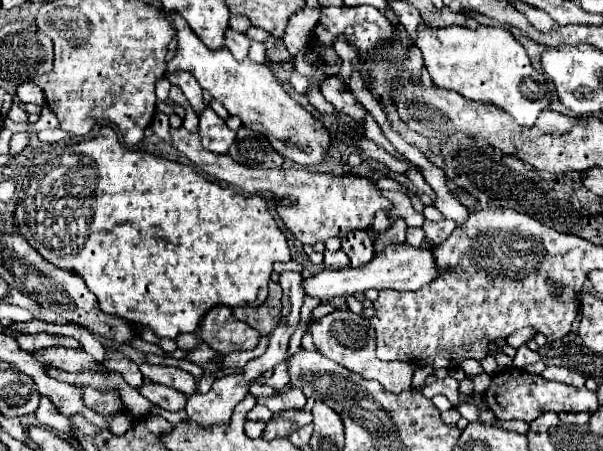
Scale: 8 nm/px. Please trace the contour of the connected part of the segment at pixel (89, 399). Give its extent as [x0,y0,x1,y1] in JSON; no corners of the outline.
[82,387,124,419]

